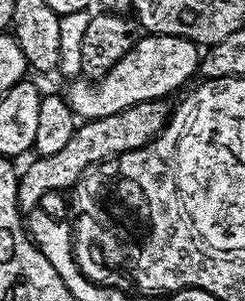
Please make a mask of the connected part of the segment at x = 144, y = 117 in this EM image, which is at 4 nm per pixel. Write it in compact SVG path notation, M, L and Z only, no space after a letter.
M166 99L146 100L137 106L129 106L117 114L109 114L105 118L83 120L76 127L75 133L69 139L69 142L57 154L51 154L49 157L36 155L32 164L27 169L22 169L19 172L19 211L26 214L38 208L41 197L48 190L53 190L54 188L68 190L67 188L73 187L86 174L87 168L93 167L94 164L101 163L100 165L102 165L104 162L111 162L120 156L124 156L126 152L143 148L149 141L155 139L167 124L169 119L169 104L167 108L167 103Z

